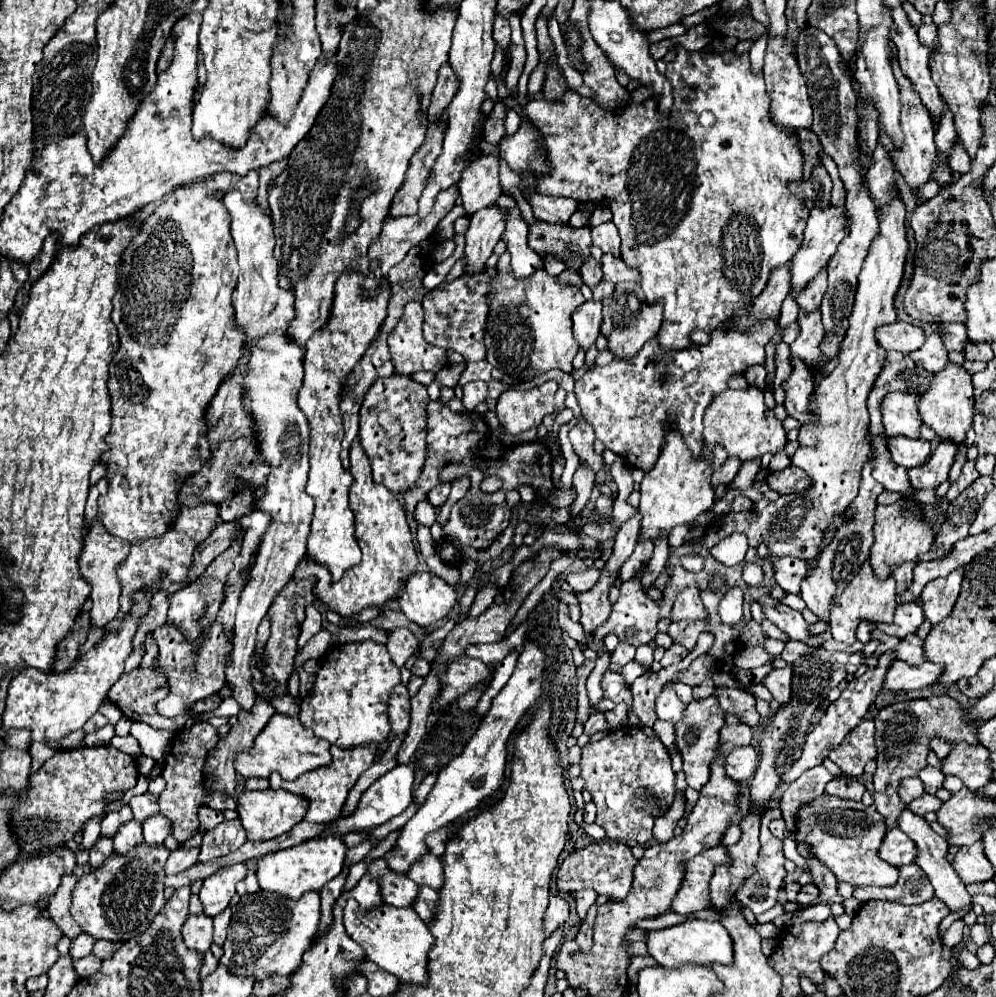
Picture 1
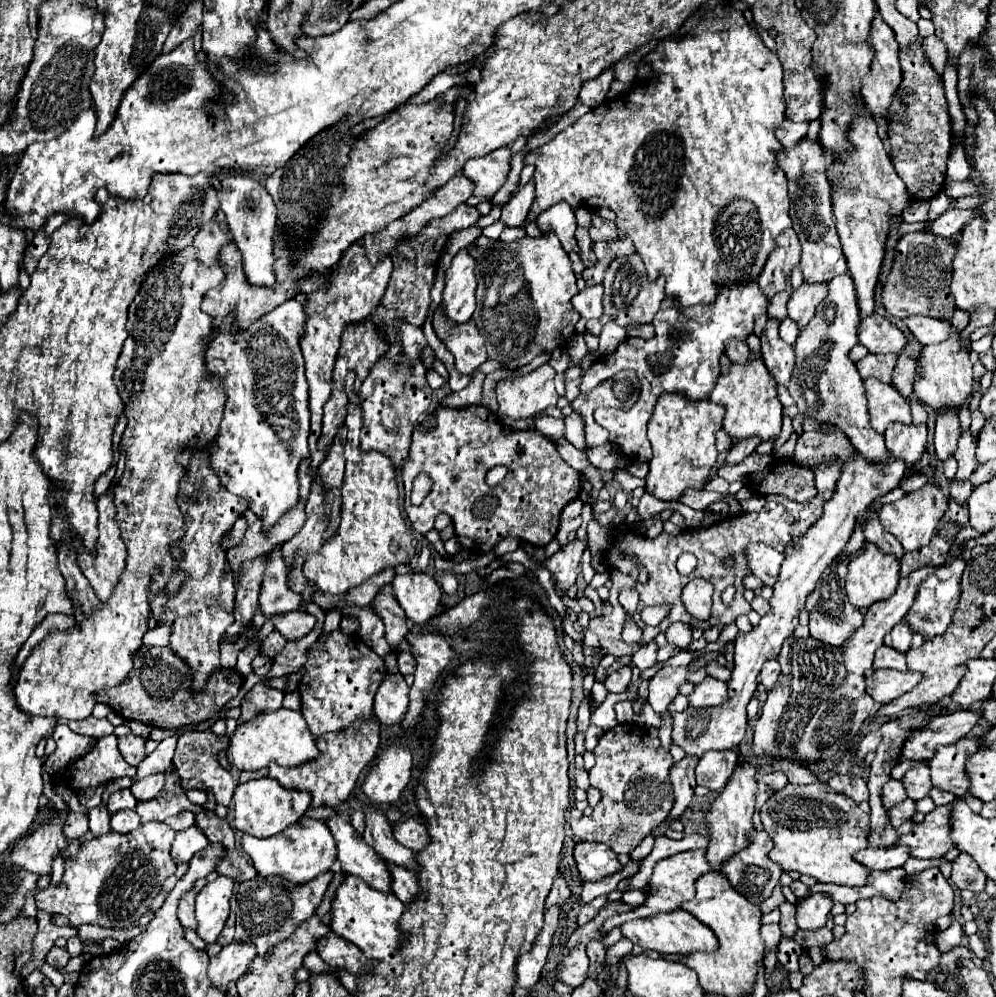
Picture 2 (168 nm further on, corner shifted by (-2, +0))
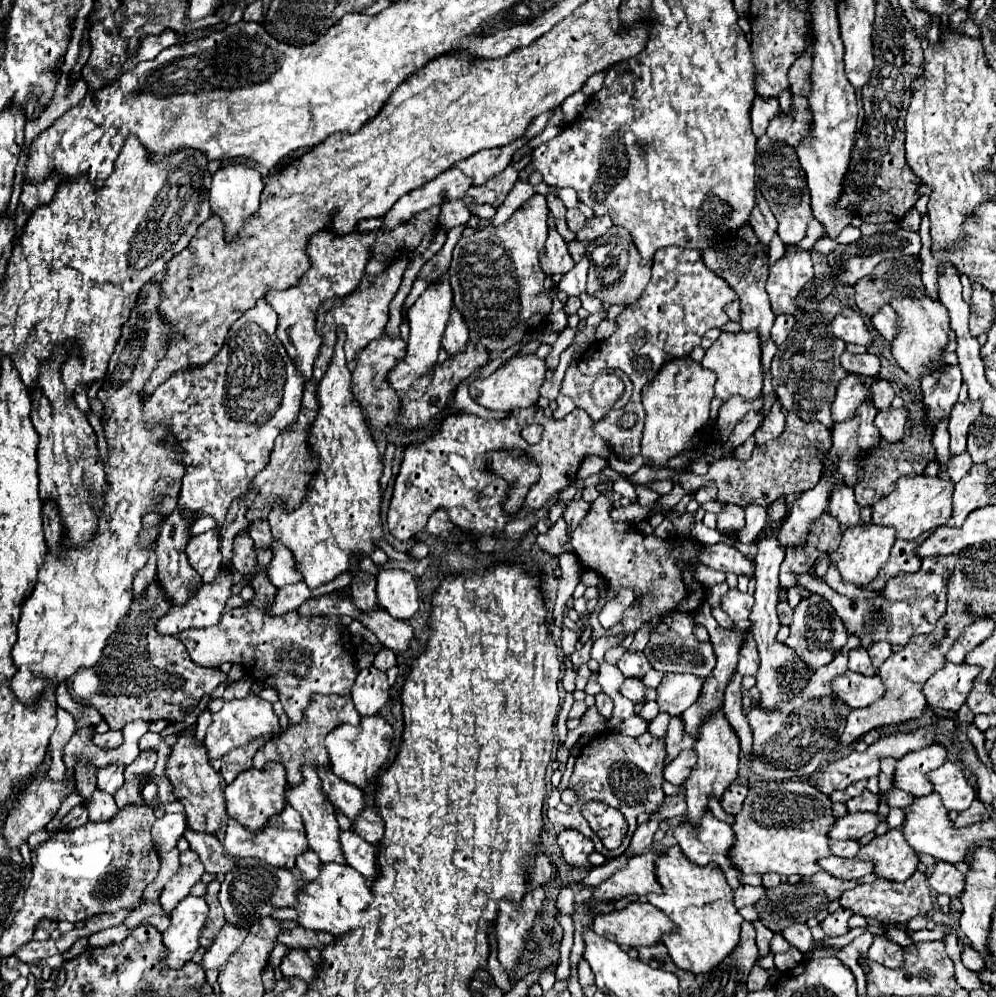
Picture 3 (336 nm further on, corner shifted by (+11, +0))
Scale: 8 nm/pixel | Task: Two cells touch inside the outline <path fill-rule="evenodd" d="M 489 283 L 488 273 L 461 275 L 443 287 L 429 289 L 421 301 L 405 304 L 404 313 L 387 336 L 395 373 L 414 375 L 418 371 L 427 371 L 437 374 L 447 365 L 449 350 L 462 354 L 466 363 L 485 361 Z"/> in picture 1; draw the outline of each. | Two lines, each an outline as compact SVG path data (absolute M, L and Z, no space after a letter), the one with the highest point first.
M488 273L461 275L443 287L429 289L421 300L424 340L437 348L462 354L466 363L485 361L484 333L489 312L489 283Z
M411 301L404 305L404 313L400 320L393 325L392 332L388 333L387 344L390 346L390 354L394 363L395 373L414 375L418 371L427 371L437 374L440 369L447 365L447 350L432 346L424 340L423 335L424 309L421 301Z

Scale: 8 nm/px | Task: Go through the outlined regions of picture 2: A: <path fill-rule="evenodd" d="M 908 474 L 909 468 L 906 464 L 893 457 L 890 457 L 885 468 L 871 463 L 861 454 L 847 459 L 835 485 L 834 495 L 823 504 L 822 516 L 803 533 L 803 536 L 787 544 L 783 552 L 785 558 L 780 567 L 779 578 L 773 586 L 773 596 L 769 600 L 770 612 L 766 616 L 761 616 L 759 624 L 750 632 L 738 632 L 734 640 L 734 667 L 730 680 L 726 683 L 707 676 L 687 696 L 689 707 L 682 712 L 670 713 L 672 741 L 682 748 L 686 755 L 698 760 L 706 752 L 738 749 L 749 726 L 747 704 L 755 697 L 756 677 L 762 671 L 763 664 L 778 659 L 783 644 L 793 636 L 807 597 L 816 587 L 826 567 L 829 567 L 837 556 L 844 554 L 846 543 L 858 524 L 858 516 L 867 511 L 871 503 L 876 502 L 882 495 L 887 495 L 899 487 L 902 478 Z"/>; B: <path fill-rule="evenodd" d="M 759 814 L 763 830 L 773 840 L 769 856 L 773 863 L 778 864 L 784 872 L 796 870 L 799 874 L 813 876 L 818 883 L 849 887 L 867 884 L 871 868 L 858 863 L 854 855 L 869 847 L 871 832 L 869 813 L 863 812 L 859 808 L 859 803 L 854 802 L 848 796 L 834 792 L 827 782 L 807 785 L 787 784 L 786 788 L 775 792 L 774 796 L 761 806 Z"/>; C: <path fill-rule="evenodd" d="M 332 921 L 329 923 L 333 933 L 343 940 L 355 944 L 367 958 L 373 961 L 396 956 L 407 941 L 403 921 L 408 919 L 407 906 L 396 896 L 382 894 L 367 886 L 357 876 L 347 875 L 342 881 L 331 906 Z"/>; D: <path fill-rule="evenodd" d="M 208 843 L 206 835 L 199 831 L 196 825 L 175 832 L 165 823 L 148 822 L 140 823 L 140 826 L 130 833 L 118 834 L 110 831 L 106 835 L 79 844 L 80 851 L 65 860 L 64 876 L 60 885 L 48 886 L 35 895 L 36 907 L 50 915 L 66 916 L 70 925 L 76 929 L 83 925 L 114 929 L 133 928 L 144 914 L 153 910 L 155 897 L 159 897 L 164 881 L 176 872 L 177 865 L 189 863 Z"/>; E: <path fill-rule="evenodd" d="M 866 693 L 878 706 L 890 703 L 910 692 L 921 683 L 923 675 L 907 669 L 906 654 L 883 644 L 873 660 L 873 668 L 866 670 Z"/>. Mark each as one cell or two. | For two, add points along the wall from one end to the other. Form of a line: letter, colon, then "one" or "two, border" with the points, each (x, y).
A: two, border (727, 683), (726, 701), (724, 703), (707, 707), (689, 707)
B: one
C: one
D: two, border (175, 832), (170, 845), (170, 857), (177, 864)
E: two, border (873, 667), (889, 667), (895, 670), (906, 669)

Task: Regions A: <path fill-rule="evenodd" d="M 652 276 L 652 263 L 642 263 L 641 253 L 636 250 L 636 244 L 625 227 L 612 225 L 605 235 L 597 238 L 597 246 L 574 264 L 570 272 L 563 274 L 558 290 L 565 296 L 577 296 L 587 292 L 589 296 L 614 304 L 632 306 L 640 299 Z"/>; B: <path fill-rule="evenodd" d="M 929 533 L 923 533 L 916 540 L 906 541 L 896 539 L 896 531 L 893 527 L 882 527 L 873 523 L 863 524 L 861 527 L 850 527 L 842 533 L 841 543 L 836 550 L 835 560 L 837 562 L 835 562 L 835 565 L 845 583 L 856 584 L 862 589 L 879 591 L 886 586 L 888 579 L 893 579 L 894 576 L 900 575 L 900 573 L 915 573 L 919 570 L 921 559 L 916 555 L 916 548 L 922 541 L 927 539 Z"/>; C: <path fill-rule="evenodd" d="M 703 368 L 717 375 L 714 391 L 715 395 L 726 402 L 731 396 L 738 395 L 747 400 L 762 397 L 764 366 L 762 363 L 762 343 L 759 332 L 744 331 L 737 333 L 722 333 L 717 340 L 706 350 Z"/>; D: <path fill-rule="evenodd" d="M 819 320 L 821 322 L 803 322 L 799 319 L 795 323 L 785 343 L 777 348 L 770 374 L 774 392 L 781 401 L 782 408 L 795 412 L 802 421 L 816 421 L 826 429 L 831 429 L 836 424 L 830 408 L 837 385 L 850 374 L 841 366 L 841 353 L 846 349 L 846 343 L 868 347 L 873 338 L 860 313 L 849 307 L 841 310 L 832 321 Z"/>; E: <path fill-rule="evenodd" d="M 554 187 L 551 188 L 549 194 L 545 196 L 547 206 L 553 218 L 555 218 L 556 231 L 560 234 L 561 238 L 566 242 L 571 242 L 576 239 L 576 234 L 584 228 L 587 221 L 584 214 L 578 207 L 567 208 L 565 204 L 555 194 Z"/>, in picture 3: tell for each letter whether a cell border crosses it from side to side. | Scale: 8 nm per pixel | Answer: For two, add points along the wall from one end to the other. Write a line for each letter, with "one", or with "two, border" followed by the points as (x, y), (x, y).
A: two, border (588, 256), (589, 266), (585, 283), (586, 291)
B: two, border (896, 539), (890, 547), (888, 557), (875, 577), (870, 582), (859, 586)
C: one
D: two, border (830, 321), (829, 329), (845, 343)
E: two, border (567, 208), (565, 211), (566, 225), (575, 235)

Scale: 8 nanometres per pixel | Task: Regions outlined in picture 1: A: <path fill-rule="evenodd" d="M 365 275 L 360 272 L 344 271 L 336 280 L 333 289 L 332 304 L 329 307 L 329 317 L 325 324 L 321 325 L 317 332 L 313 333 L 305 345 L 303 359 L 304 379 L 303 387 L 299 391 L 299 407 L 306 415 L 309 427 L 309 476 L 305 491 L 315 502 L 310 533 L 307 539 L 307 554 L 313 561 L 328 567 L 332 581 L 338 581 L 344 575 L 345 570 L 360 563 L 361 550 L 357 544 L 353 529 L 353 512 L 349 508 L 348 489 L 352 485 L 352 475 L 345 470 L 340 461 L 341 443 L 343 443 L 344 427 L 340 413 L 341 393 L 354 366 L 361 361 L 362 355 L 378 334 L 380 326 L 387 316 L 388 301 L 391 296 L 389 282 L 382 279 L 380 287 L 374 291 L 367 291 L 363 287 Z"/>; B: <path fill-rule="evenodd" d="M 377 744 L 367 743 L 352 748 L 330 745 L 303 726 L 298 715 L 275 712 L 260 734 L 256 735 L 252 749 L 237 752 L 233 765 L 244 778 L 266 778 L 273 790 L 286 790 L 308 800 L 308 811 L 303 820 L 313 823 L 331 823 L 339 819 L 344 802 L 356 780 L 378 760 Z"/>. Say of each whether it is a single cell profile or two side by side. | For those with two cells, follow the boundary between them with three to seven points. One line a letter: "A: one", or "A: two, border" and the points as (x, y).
A: one
B: two, border (331, 745), (329, 763), (306, 771), (291, 780), (283, 779), (275, 770), (267, 778)

